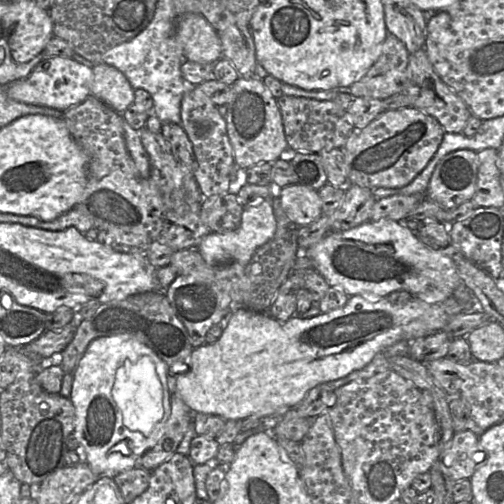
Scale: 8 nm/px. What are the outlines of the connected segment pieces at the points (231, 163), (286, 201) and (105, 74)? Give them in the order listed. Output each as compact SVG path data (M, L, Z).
M189 86L181 101L181 122L192 143L197 167L194 178L203 198L228 193L231 181L235 180L237 169L233 147L230 143L226 119L220 115L217 106L196 86Z
M291 184L279 191L278 199L282 208L298 227L315 222L323 213L318 191Z
M97 63L92 67L91 94L114 111L122 114L134 103L134 91L126 76L117 68Z

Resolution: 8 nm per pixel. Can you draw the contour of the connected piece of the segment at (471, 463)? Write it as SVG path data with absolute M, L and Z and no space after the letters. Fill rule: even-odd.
M469 430L455 432L440 453L441 469L453 482L470 479L486 459L478 439L479 436Z

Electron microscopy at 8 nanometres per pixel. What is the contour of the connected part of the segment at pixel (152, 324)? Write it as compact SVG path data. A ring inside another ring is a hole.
M163 291L143 292L131 295L122 300L112 300L100 304L94 314L84 319L77 326L70 343L60 353L60 366L65 373L73 373L88 345L96 338L124 334L133 336L147 345L166 364L170 392L175 390L175 377L179 375L180 364L189 364L193 350L188 332L177 317Z

